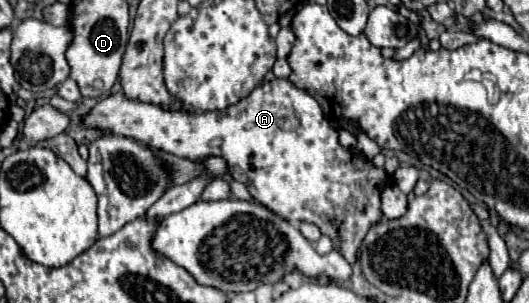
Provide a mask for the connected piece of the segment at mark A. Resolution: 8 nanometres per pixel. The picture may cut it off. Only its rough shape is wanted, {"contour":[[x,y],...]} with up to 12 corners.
{"contour":[[288,78],[224,112],[118,92],[84,124],[316,224],[348,264],[392,182]]}

